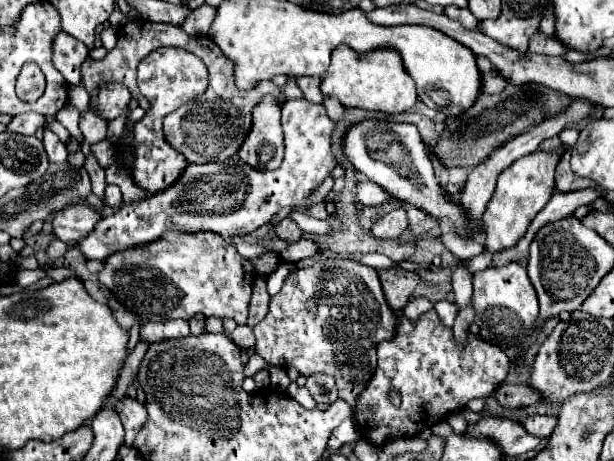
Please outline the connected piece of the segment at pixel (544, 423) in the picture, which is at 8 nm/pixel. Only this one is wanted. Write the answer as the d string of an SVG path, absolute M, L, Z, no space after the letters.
M534 415L522 421L524 429L536 437L550 437L552 431L556 429L556 423L558 423L556 415Z

